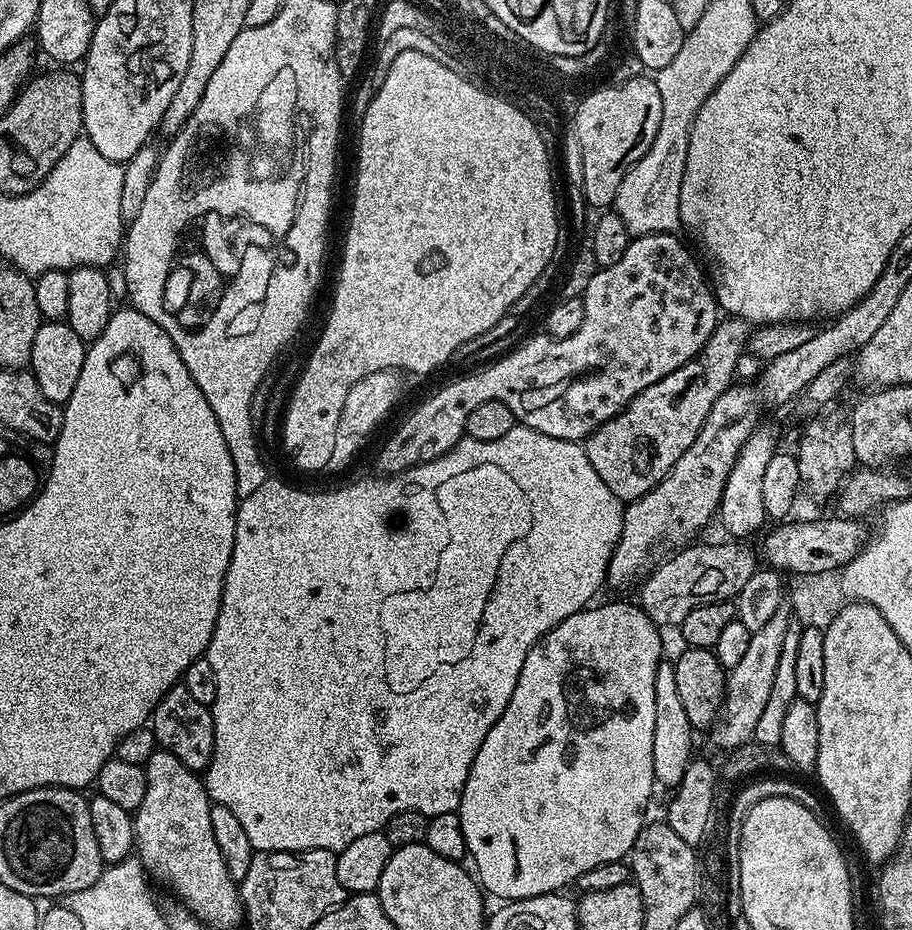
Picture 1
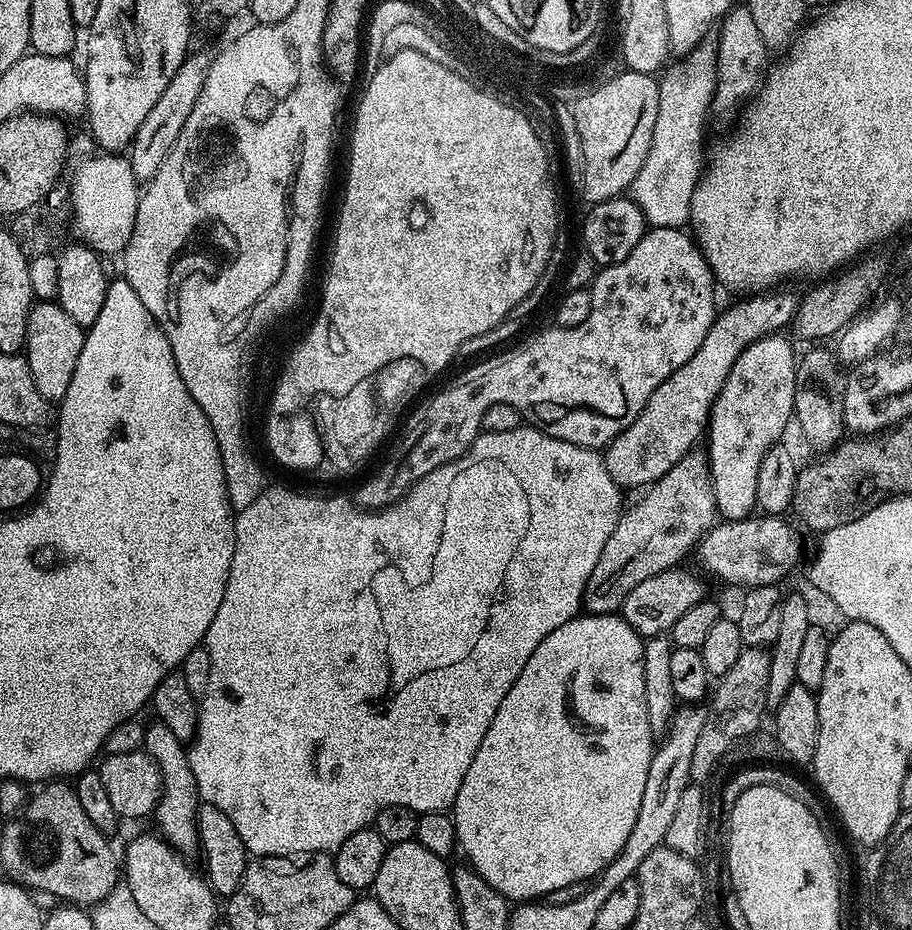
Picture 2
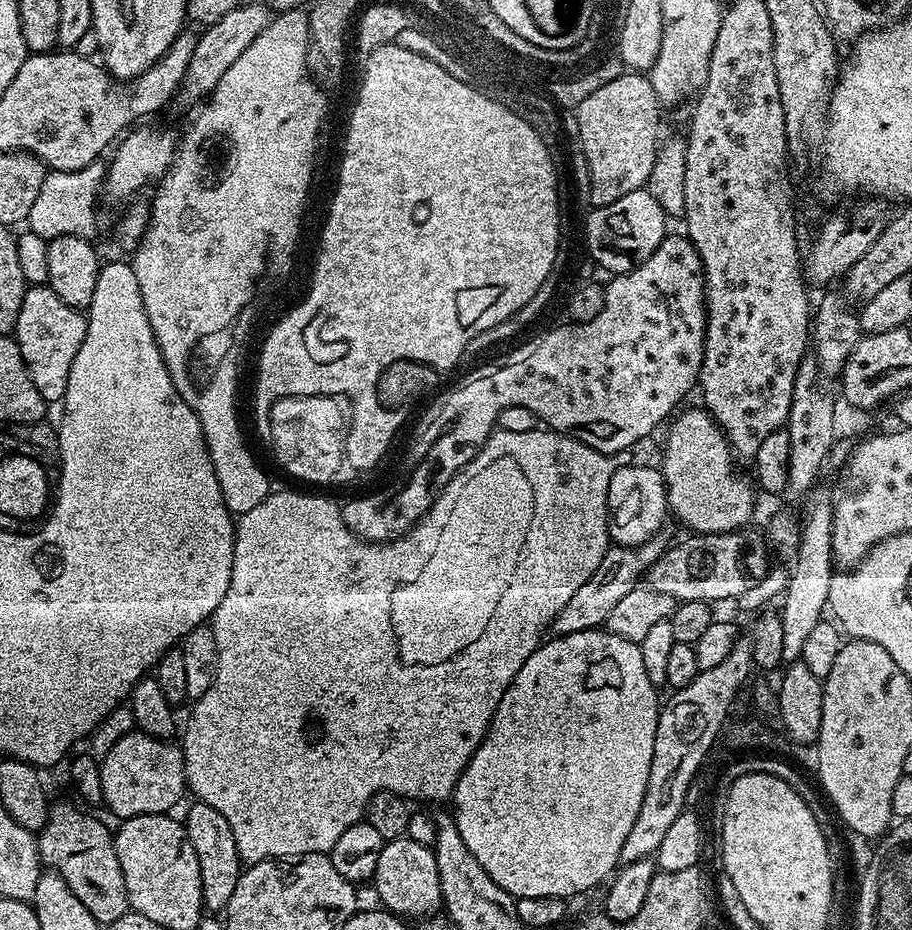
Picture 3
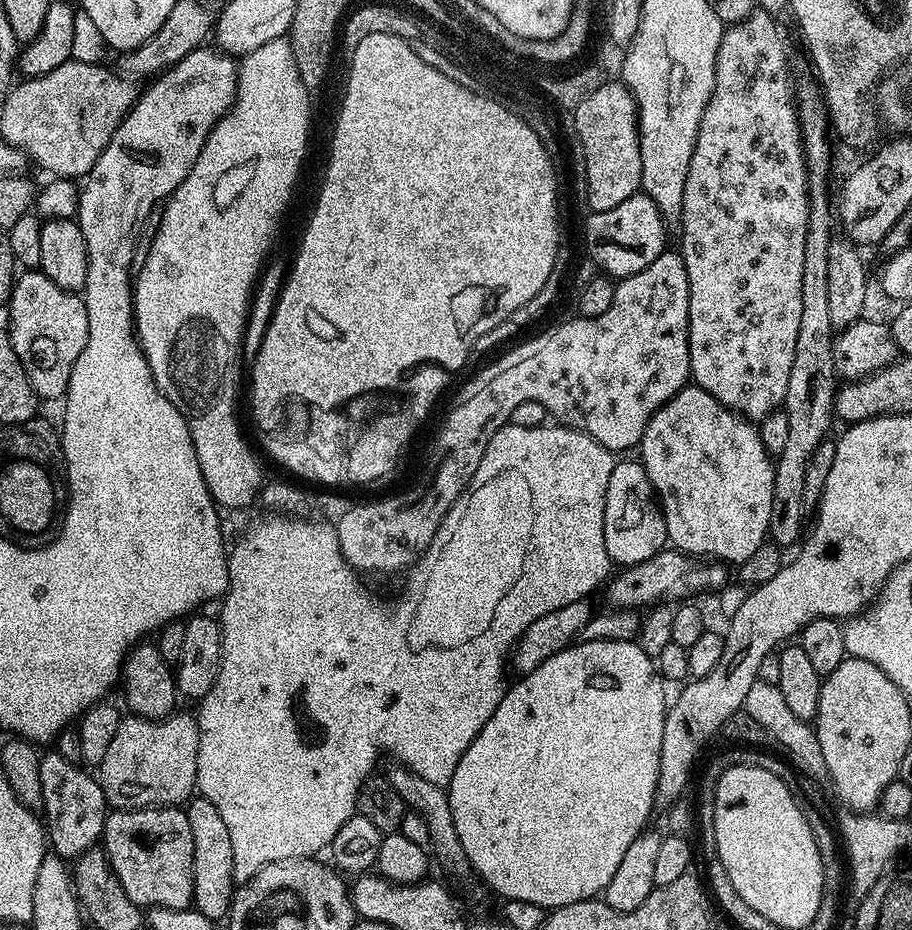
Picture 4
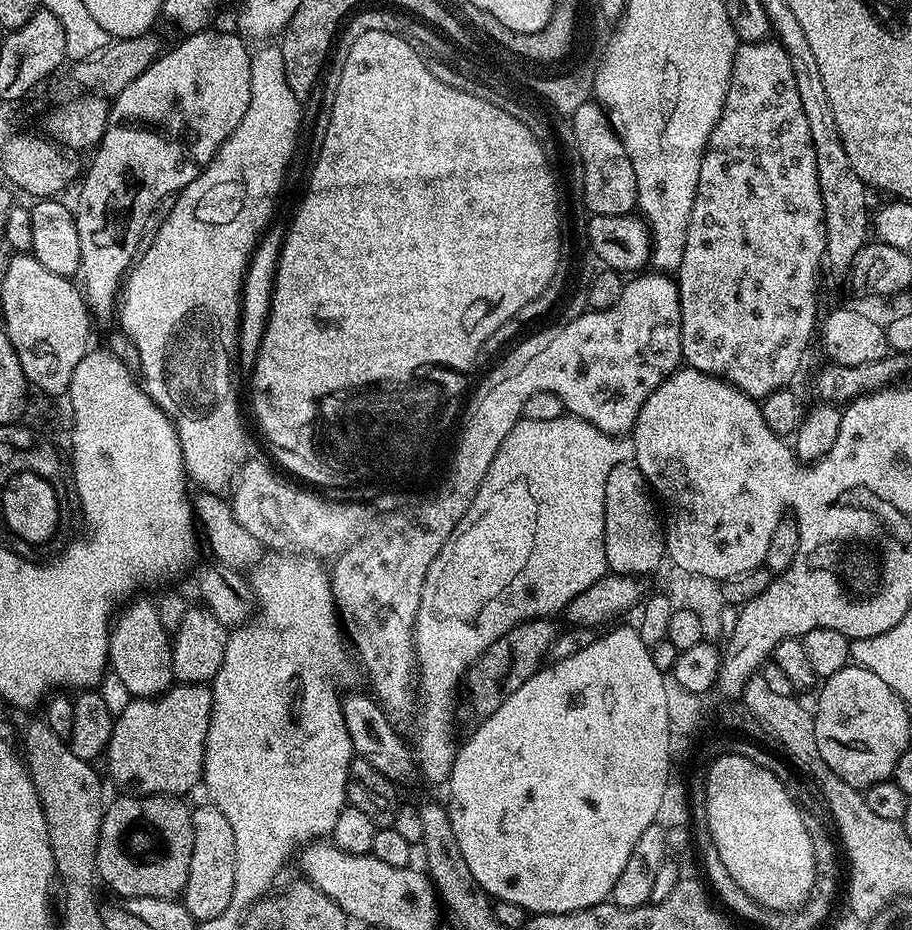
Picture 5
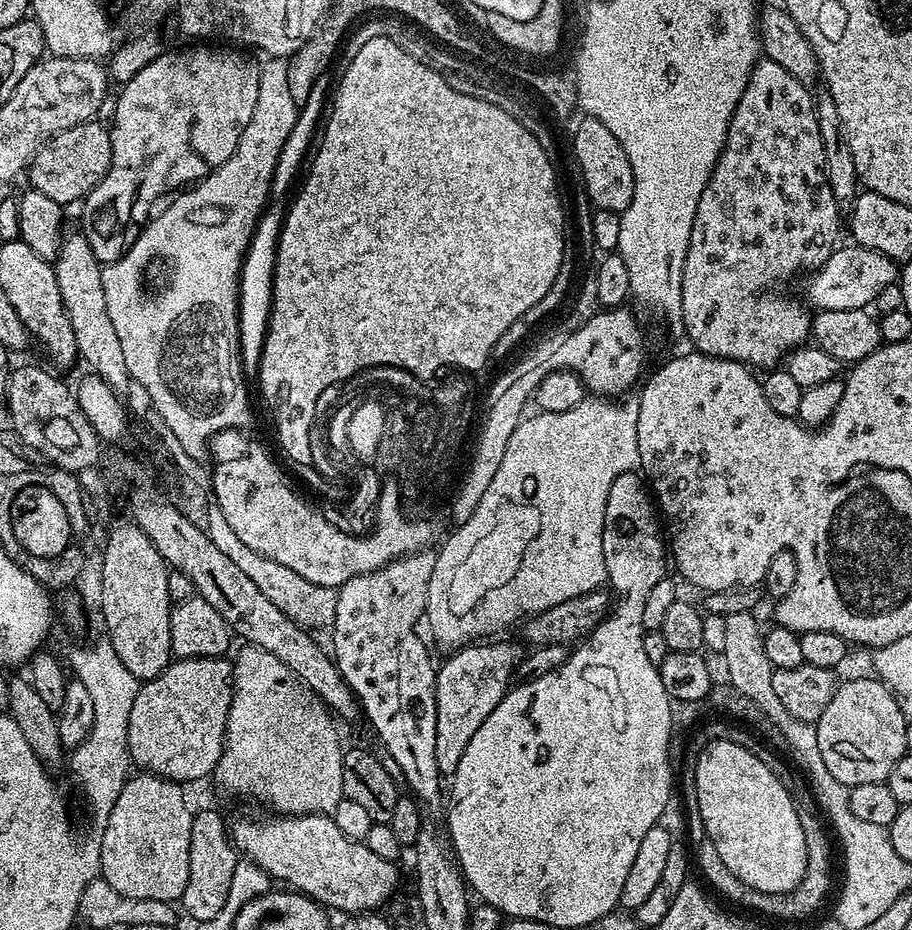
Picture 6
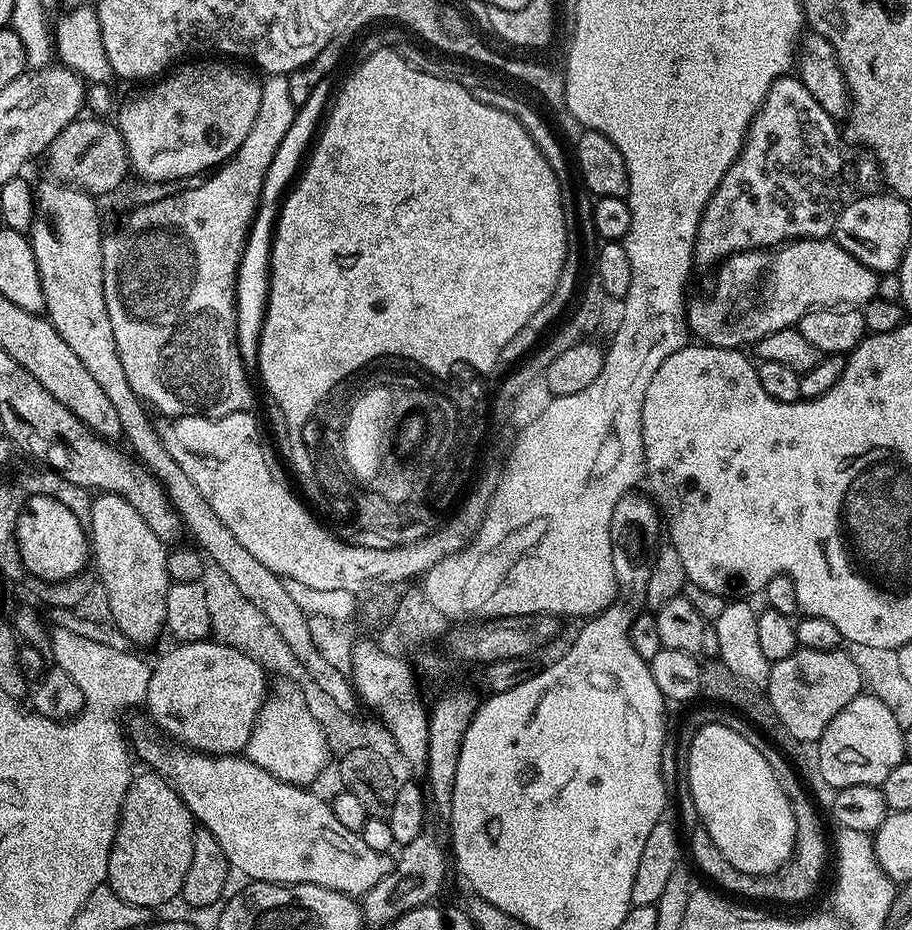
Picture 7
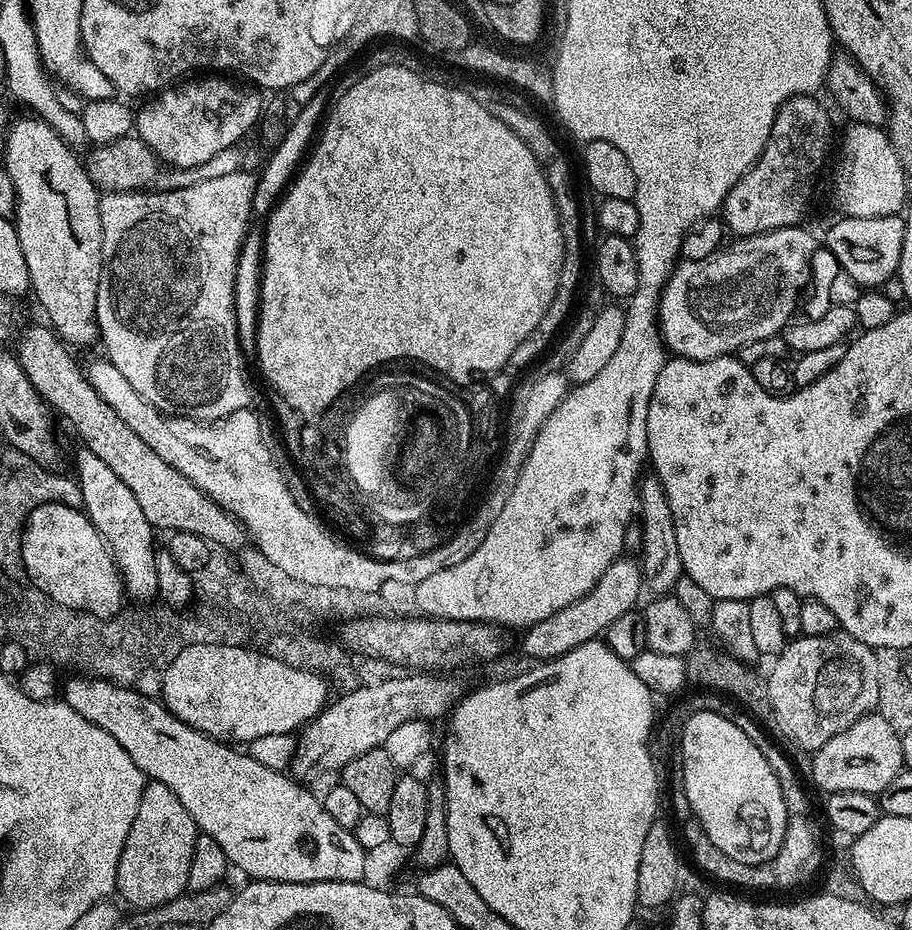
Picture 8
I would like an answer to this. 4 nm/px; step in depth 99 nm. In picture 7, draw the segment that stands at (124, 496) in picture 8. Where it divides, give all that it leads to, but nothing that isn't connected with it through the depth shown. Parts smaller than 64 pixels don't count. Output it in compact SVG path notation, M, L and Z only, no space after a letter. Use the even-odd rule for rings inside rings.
M105 492L97 495L92 501L92 521L90 522L87 531L90 533L90 556L94 561L94 568L100 575L100 583L104 587L108 596L108 604L113 615L113 622L116 623L116 628L119 635L125 640L133 640L136 644L152 644L160 636L160 631L165 631L166 625L166 590L169 586L168 575L166 574L166 558L168 557L169 549L166 547L165 541L158 538L158 534L154 534L154 530L150 530L150 526L146 526L146 522L138 515L138 510L134 510L134 506L130 506L130 502L126 502L126 498L122 498L118 492Z

